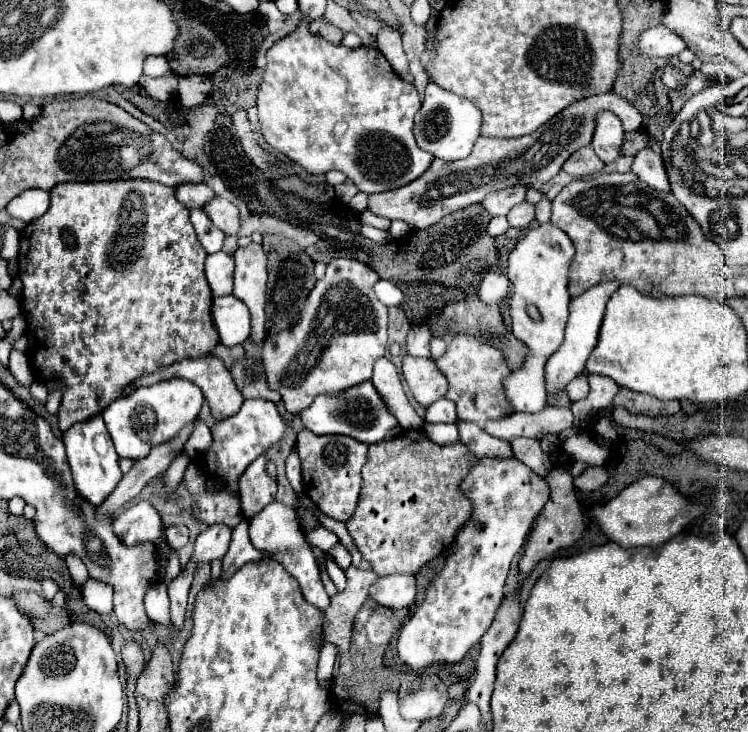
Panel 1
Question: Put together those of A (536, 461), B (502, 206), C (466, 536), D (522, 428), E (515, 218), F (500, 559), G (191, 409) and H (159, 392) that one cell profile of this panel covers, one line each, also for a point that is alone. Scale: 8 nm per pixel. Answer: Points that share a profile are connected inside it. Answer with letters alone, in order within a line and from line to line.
A
B
C F
D
E
G H

